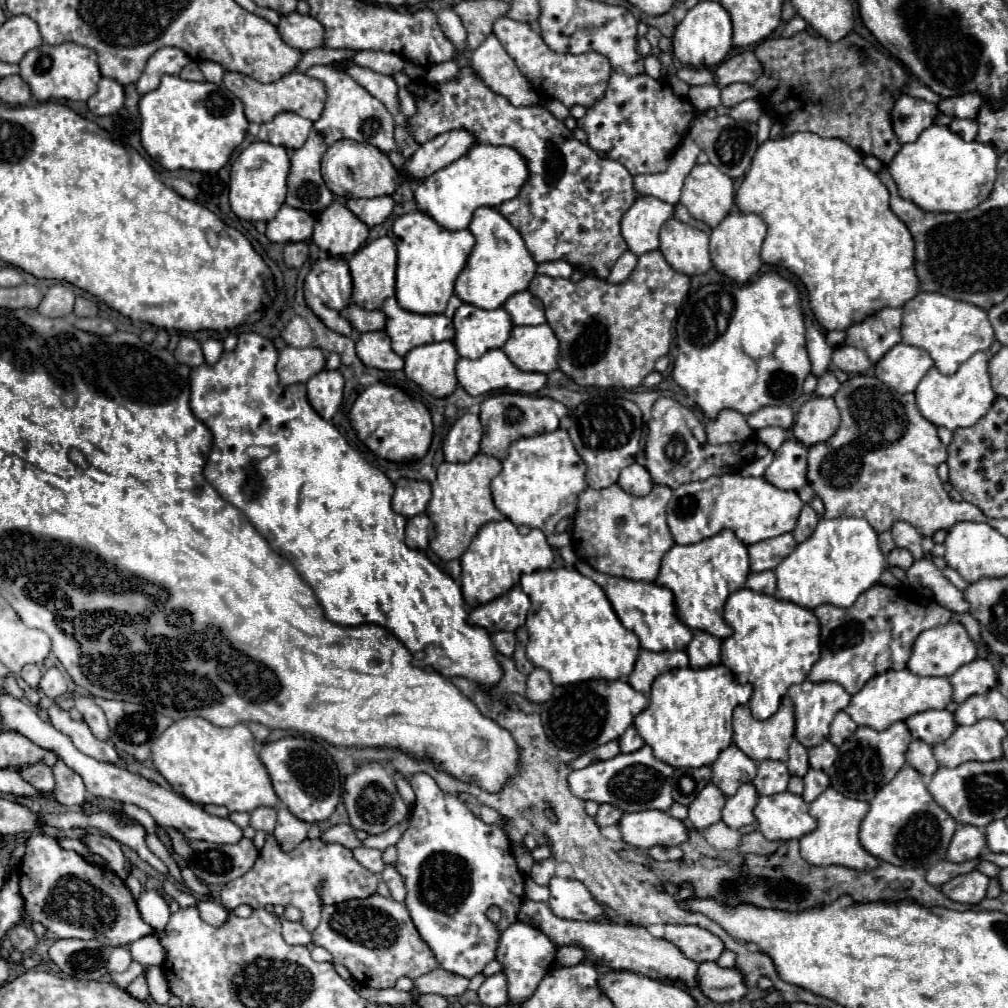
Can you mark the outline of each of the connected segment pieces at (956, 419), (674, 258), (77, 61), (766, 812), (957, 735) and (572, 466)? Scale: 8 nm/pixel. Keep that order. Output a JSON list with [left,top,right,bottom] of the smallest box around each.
[[915,352,995,430],[659,218,713,276],[19,42,101,100],[755,792,817,840],[933,720,1007,768],[491,428,587,534]]

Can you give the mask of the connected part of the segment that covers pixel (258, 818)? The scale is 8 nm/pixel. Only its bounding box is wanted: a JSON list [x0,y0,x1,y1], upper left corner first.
[251,806,277,834]

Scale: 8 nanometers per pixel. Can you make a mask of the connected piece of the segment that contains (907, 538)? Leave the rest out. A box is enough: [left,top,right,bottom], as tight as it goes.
[891,522,923,560]

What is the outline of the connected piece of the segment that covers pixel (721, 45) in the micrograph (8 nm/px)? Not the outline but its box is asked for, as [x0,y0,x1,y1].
[673,2,733,68]

